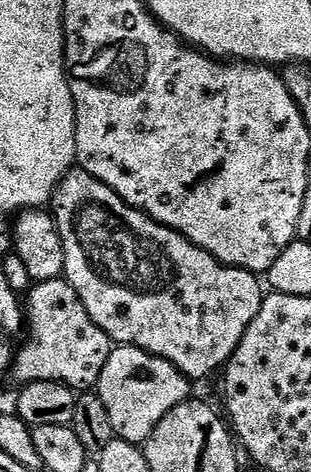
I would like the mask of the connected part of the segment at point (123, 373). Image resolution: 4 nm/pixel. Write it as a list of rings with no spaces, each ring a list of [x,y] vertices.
[[[118,345],[111,350],[96,388],[104,401],[108,421],[117,438],[135,445],[145,444],[164,416],[191,398],[191,380],[168,361],[141,351],[139,347]]]

